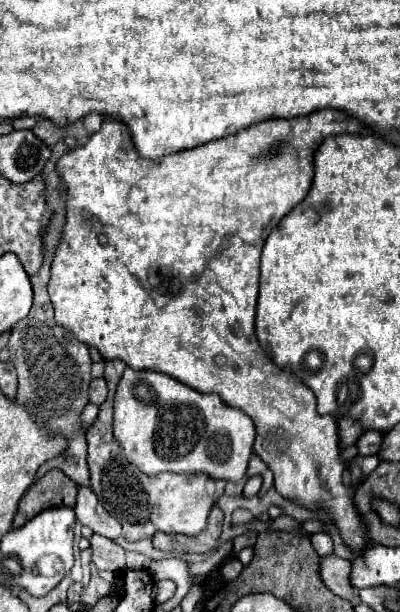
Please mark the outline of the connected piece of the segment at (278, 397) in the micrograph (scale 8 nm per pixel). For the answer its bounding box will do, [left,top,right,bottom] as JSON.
[48,109,368,553]

